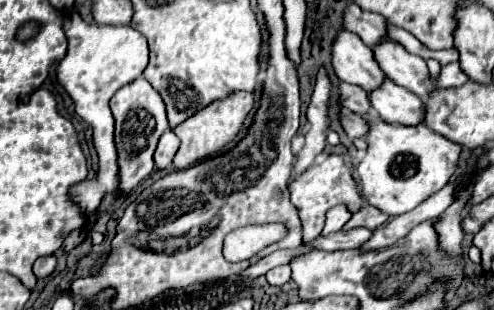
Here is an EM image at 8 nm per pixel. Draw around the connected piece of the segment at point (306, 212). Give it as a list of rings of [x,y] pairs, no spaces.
[[[331,154],[321,164],[307,168],[301,176],[291,180],[287,184],[287,190],[289,190],[291,204],[299,210],[299,218],[303,224],[303,240],[307,240],[307,242],[321,234],[321,230],[325,226],[325,214],[329,208],[333,208],[337,204],[347,204],[351,212],[357,212],[361,208],[361,198],[357,194],[355,180],[351,178],[351,170],[345,166],[343,158],[335,156],[335,154]]]

